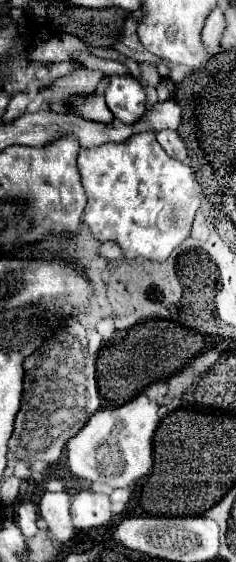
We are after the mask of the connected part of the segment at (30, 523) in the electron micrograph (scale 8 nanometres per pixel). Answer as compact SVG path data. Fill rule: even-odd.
M22 502L16 510L16 524L18 528L22 530L24 536L34 536L38 532L38 526L36 526L36 520L38 520L38 510L32 502Z

